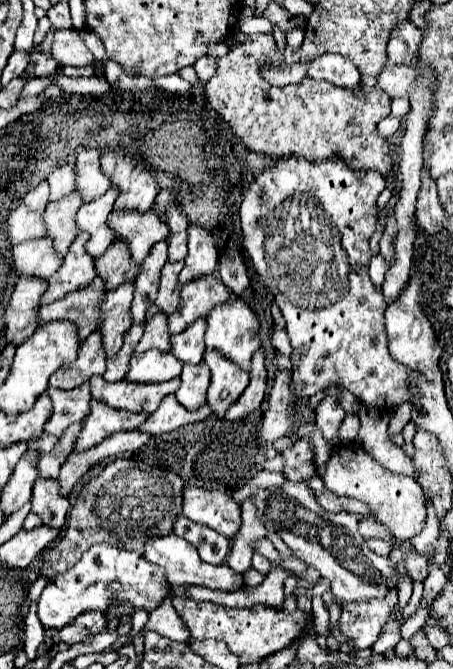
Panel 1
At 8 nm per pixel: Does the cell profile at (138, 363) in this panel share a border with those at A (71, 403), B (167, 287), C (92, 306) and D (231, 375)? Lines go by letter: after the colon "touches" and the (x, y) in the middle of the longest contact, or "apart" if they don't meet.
A: apart
B: apart
C: apart
D: apart

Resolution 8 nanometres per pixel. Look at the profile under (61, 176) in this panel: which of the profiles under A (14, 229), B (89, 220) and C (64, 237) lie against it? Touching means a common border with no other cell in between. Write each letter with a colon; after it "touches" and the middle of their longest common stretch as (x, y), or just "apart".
A: touches (49, 188)
B: apart
C: touches (62, 197)

